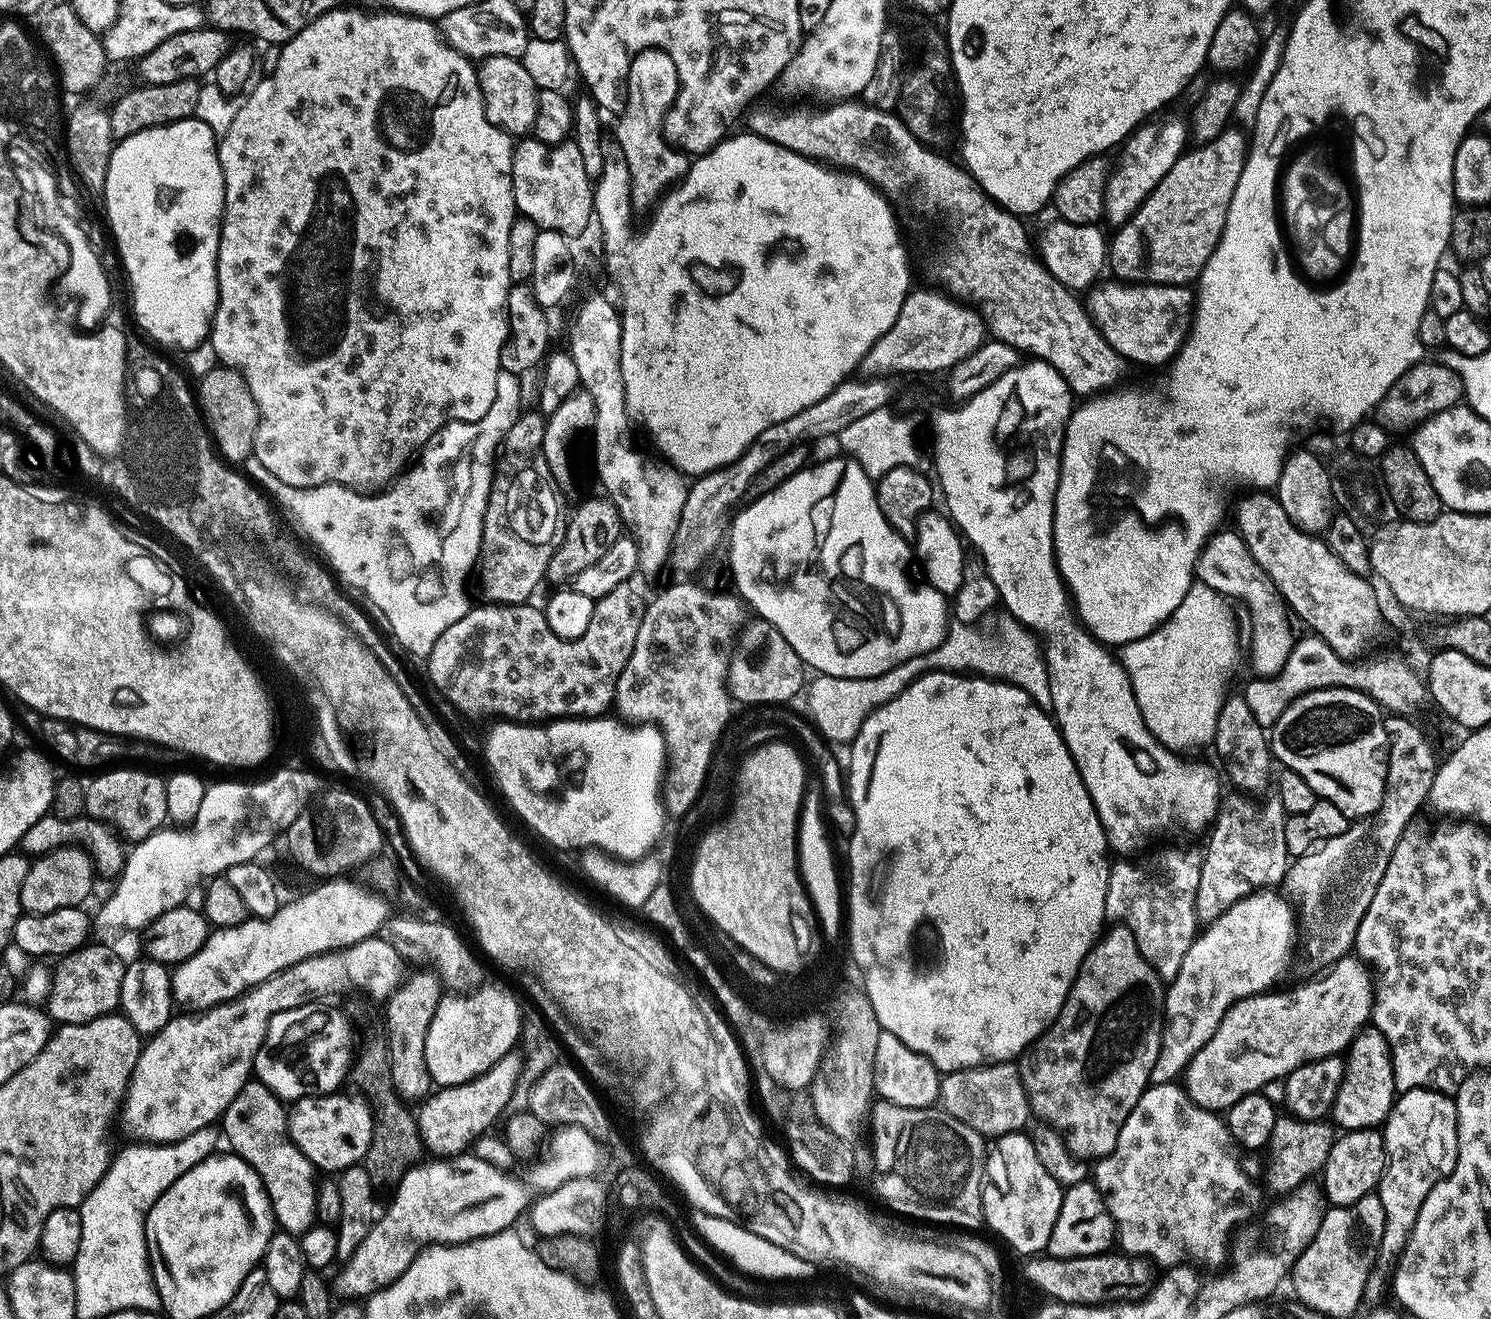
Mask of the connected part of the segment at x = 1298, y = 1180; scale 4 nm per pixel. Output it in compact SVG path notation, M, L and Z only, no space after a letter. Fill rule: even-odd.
M1291 1114L1277 1115L1274 1134L1270 1134L1266 1145L1266 1163L1263 1165L1262 1184L1265 1189L1276 1192L1277 1197L1307 1184L1312 1175L1323 1173L1324 1163L1332 1149L1334 1139L1333 1125L1324 1120L1300 1120ZM1329 1124L1329 1125L1328 1125ZM1268 1152L1268 1154L1267 1154Z

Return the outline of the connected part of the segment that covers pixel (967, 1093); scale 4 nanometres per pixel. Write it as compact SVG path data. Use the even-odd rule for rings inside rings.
M985 1062L978 1068L943 1073L938 1104L943 1111L958 1118L958 1122L966 1122L970 1130L978 1130L978 1134L985 1138L1005 1136L1027 1129L1028 1120L1030 1121L1028 1095L1022 1086L1020 1069L1012 1062Z

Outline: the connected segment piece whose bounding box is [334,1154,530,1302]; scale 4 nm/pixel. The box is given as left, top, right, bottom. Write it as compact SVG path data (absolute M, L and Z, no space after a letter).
M461 1154L451 1158L436 1158L433 1164L417 1163L408 1169L399 1184L395 1185L392 1201L388 1209L379 1213L370 1234L362 1238L362 1246L354 1250L352 1256L343 1261L344 1269L336 1276L334 1292L337 1297L352 1302L361 1296L367 1298L390 1286L414 1262L414 1258L423 1248L433 1244L464 1244L468 1240L476 1240L479 1236L489 1236L495 1232L506 1232L520 1215L525 1215L529 1207L529 1197L524 1197L524 1188L515 1180L512 1174L496 1169L494 1166L473 1154Z

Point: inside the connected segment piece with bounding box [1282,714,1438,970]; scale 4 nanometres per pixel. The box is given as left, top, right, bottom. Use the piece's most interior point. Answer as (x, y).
(1330, 888)

